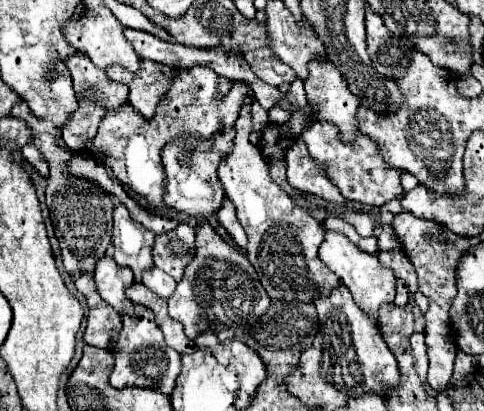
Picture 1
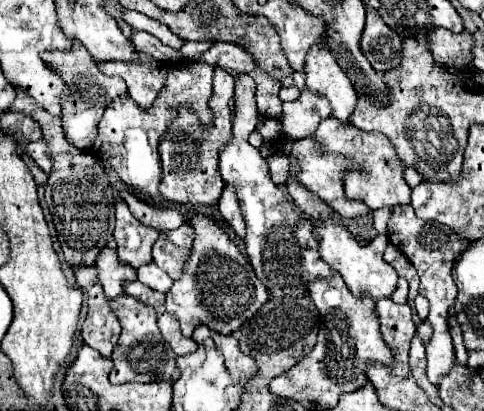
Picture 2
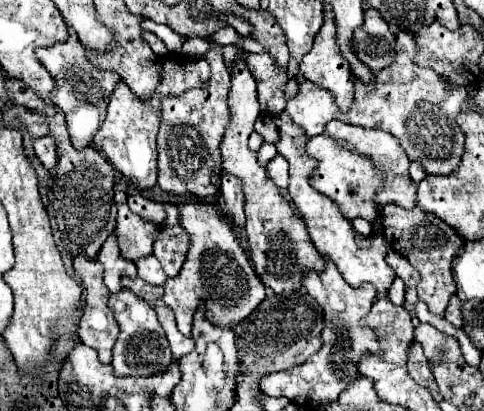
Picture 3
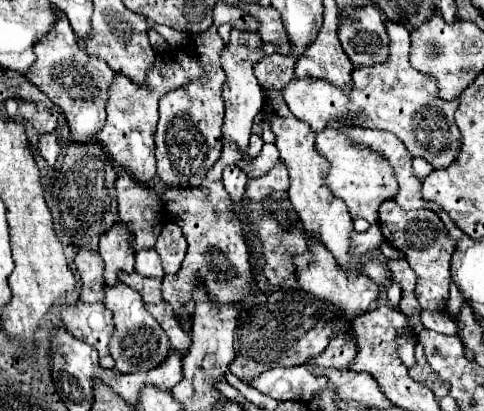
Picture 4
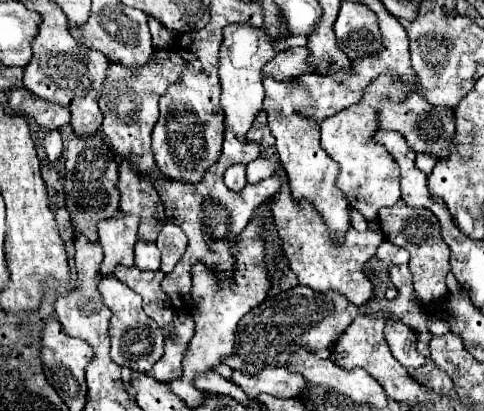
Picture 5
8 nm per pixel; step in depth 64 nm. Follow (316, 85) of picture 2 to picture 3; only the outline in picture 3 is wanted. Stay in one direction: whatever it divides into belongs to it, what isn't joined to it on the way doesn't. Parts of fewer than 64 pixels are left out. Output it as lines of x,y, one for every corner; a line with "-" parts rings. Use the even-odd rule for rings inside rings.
324,12
324,26
314,40
312,50
302,58
300,72
312,84
332,92
340,112
348,112
354,102
354,82
350,80
348,64
344,64
340,50
336,48
334,34
336,26
332,24
332,16

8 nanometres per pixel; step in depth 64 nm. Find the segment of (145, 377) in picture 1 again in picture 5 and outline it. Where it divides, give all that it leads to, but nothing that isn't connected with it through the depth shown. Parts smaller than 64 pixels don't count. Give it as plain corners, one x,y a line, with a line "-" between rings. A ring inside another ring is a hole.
100,276
98,290
102,294
104,304
112,310
112,320
110,320
110,358
118,366
126,366
130,370
138,372
148,372
164,354
164,332
162,328
146,316
142,310
142,298
128,286
124,286
118,278
114,276

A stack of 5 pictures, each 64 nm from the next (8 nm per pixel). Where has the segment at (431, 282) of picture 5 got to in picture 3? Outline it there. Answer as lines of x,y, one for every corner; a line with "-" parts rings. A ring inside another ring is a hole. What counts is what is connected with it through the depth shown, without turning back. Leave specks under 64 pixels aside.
390,204
382,208
382,216
384,216
384,236
390,248
406,256
410,264
420,272
418,298
428,304
432,314
444,316
450,298
456,294
456,284
452,280
452,258
464,246
464,240
448,224
436,220
436,216
420,212
420,208
404,210
400,206

